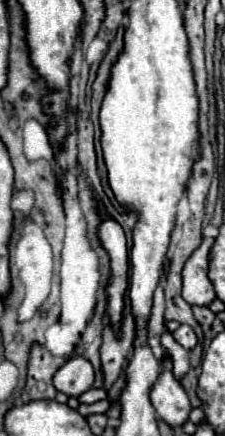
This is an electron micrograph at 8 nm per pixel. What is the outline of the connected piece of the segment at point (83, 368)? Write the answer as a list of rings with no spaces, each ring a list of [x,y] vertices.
[[[71,357],[53,377],[53,385],[57,391],[79,397],[93,385],[93,367],[85,357]]]

